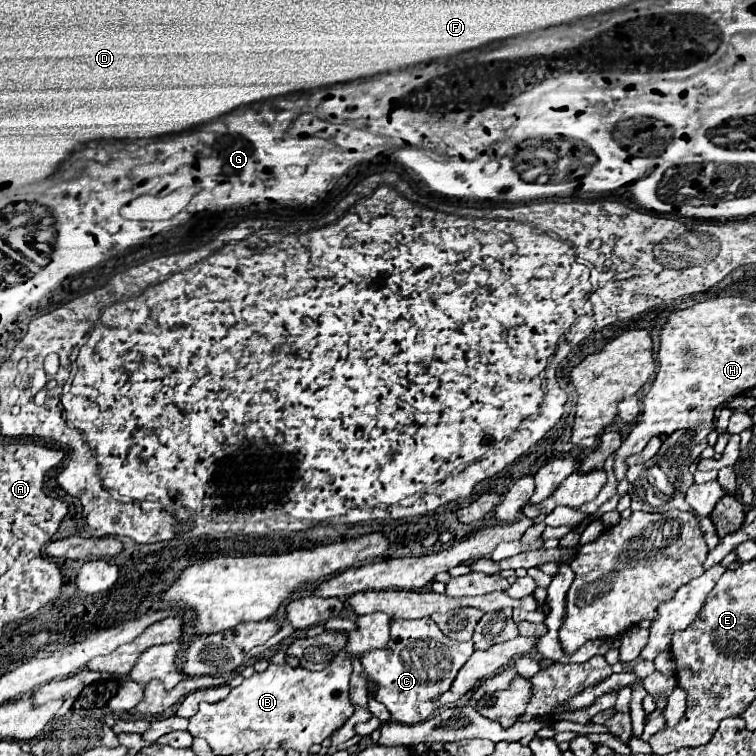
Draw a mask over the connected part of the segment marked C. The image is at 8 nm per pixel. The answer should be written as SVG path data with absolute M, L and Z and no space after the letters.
M430 618L420 620L392 620L390 640L380 650L368 650L360 656L368 682L376 684L374 698L382 702L394 722L418 724L436 712L442 704L438 700L454 682L458 670L472 656L472 642L454 642L446 638Z

